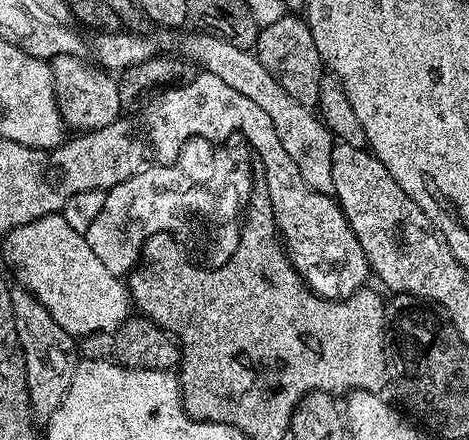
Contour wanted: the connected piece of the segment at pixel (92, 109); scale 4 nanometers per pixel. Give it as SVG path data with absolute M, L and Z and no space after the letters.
M56 55L49 58L58 110L63 122L71 130L89 131L108 127L108 123L112 123L123 112L118 82L109 72L93 64L90 66L88 62L81 61L82 59L78 55Z

